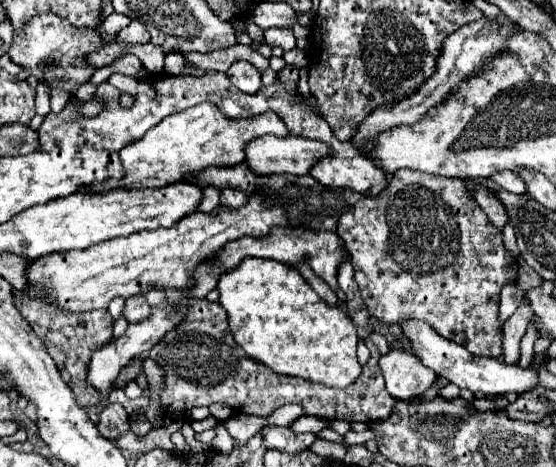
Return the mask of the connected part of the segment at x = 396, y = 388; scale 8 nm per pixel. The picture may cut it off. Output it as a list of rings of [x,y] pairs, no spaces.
[[[391,348],[379,360],[385,388],[397,400],[409,400],[421,396],[435,380],[435,372],[417,362],[417,358],[401,348]]]

